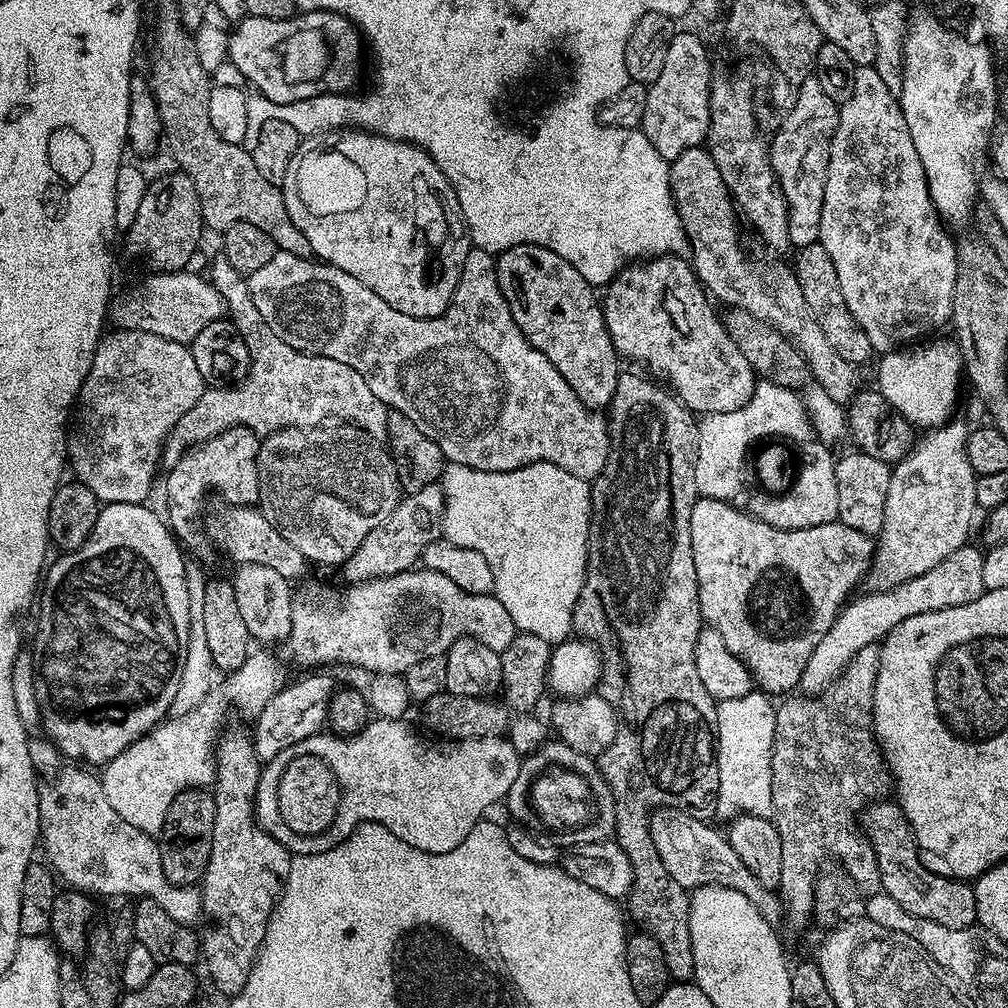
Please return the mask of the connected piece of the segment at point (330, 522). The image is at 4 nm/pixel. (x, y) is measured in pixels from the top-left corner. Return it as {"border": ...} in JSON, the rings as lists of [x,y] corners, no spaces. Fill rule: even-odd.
{"border":[[[355,426],[271,432],[260,441],[258,478],[260,511],[313,565],[347,564],[366,534],[382,526],[402,499],[391,456]]]}

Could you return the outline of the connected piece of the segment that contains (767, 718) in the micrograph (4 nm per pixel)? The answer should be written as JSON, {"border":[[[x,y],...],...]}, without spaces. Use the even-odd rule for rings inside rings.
{"border":[[[754,690],[742,698],[719,701],[714,725],[718,766],[717,817],[773,815],[771,774],[776,708],[768,705],[768,700],[765,693]]]}

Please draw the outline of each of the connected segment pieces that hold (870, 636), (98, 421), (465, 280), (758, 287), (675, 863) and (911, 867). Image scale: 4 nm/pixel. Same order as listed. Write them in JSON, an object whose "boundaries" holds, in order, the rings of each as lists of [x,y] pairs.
{"boundaries":[[[[965,546],[954,550],[954,554],[938,562],[938,566],[926,570],[926,574],[918,574],[918,578],[910,578],[890,590],[872,590],[867,593],[869,596],[857,595],[849,599],[841,608],[834,626],[830,626],[830,630],[822,634],[822,642],[814,646],[814,654],[810,654],[806,670],[802,670],[799,691],[804,691],[801,693],[809,697],[819,696],[829,684],[840,677],[846,665],[856,657],[858,650],[862,650],[862,646],[883,641],[888,632],[898,626],[898,622],[914,618],[914,614],[926,614],[930,610],[953,608],[966,602],[974,602],[974,598],[986,591],[982,578],[985,553],[972,547]]],[[[112,330],[112,333],[110,332],[101,335],[100,345],[97,346],[94,354],[94,362],[90,362],[90,374],[86,374],[86,382],[82,382],[82,390],[78,397],[78,411],[74,416],[75,423],[77,420],[80,425],[74,428],[75,435],[70,440],[70,468],[71,471],[72,468],[76,471],[75,479],[81,484],[90,486],[90,490],[94,490],[94,494],[104,504],[144,504],[147,501],[147,496],[152,492],[152,483],[156,480],[156,467],[161,467],[162,464],[164,441],[174,430],[178,418],[182,418],[182,414],[186,414],[186,410],[193,408],[198,402],[198,398],[202,398],[206,385],[202,374],[198,374],[198,365],[194,362],[194,354],[189,345],[170,342],[170,338],[158,338],[158,334],[127,330]]],[[[475,246],[469,247],[466,262],[462,266],[458,278],[458,286],[454,290],[447,310],[430,318],[418,318],[410,314],[402,314],[402,310],[394,310],[394,306],[390,306],[390,302],[382,302],[382,298],[378,298],[378,294],[374,294],[374,290],[370,290],[370,286],[362,286],[362,282],[358,282],[358,278],[354,278],[354,274],[346,274],[346,270],[338,270],[334,265],[323,263],[315,258],[295,256],[279,250],[274,254],[274,258],[270,258],[270,262],[266,262],[266,266],[254,270],[247,277],[247,282],[250,286],[250,298],[254,298],[254,306],[258,306],[258,314],[262,318],[262,322],[266,322],[266,326],[270,326],[270,330],[274,330],[274,334],[278,334],[278,338],[282,338],[282,342],[286,346],[294,346],[294,350],[309,352],[315,356],[334,358],[334,362],[346,362],[346,366],[350,366],[350,370],[358,370],[358,374],[362,374],[362,378],[366,378],[366,386],[370,386],[370,390],[374,390],[374,394],[383,404],[388,405],[391,411],[401,412],[408,416],[416,423],[422,434],[438,444],[445,461],[470,466],[474,470],[482,470],[483,472],[513,472],[522,466],[546,462],[589,482],[599,476],[602,466],[606,466],[610,447],[607,419],[599,411],[587,408],[576,397],[574,390],[570,390],[566,378],[562,378],[562,374],[558,374],[554,362],[550,362],[550,358],[546,358],[546,354],[539,352],[524,337],[522,330],[518,330],[518,326],[510,314],[510,306],[498,286],[496,256],[493,253]]],[[[707,147],[682,150],[682,154],[678,154],[678,158],[674,158],[670,162],[668,177],[670,178],[672,203],[678,210],[678,218],[684,227],[684,238],[690,252],[692,248],[690,263],[703,284],[704,291],[708,293],[709,297],[715,298],[717,301],[720,299],[724,306],[745,308],[747,312],[754,314],[754,318],[762,318],[762,322],[774,326],[774,330],[781,332],[802,354],[802,358],[808,364],[811,379],[820,384],[822,390],[826,390],[826,394],[830,394],[830,398],[834,398],[834,402],[847,405],[848,401],[853,400],[856,393],[862,388],[860,376],[856,373],[859,372],[857,365],[846,362],[846,358],[842,358],[842,354],[838,354],[838,350],[834,350],[834,346],[830,346],[825,331],[822,330],[822,326],[818,326],[818,318],[814,318],[814,314],[810,314],[810,306],[806,306],[806,298],[802,298],[802,286],[798,286],[798,278],[791,267],[759,268],[758,265],[744,260],[744,252],[740,249],[740,240],[736,237],[738,209],[733,204],[732,195],[728,193],[728,187],[722,182],[722,178],[718,174],[718,166],[714,166],[714,160],[708,153]]],[[[657,808],[648,820],[651,837],[654,838],[654,850],[658,850],[658,858],[662,858],[662,866],[670,870],[670,878],[678,882],[678,886],[689,890],[701,888],[704,884],[721,884],[727,888],[738,890],[750,898],[753,906],[760,909],[769,920],[781,919],[782,905],[775,891],[763,888],[754,874],[734,854],[727,835],[716,828],[706,827],[705,821],[683,812],[681,808]]],[[[884,798],[869,808],[872,809],[868,812],[868,821],[865,824],[863,821],[862,831],[874,846],[874,854],[878,858],[878,874],[882,874],[882,891],[894,898],[902,910],[918,918],[938,922],[938,926],[950,926],[954,930],[973,927],[977,923],[973,885],[948,874],[939,876],[920,861],[922,853],[916,847],[916,835],[912,833],[899,803]]]]}

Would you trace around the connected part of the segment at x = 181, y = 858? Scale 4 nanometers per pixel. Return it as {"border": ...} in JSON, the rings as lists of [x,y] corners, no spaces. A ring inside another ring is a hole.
{"border":[[[187,788],[182,794],[178,794],[178,798],[174,798],[166,814],[164,829],[158,837],[162,870],[171,884],[196,886],[203,881],[204,871],[210,862],[215,813],[216,797],[203,788]]]}

